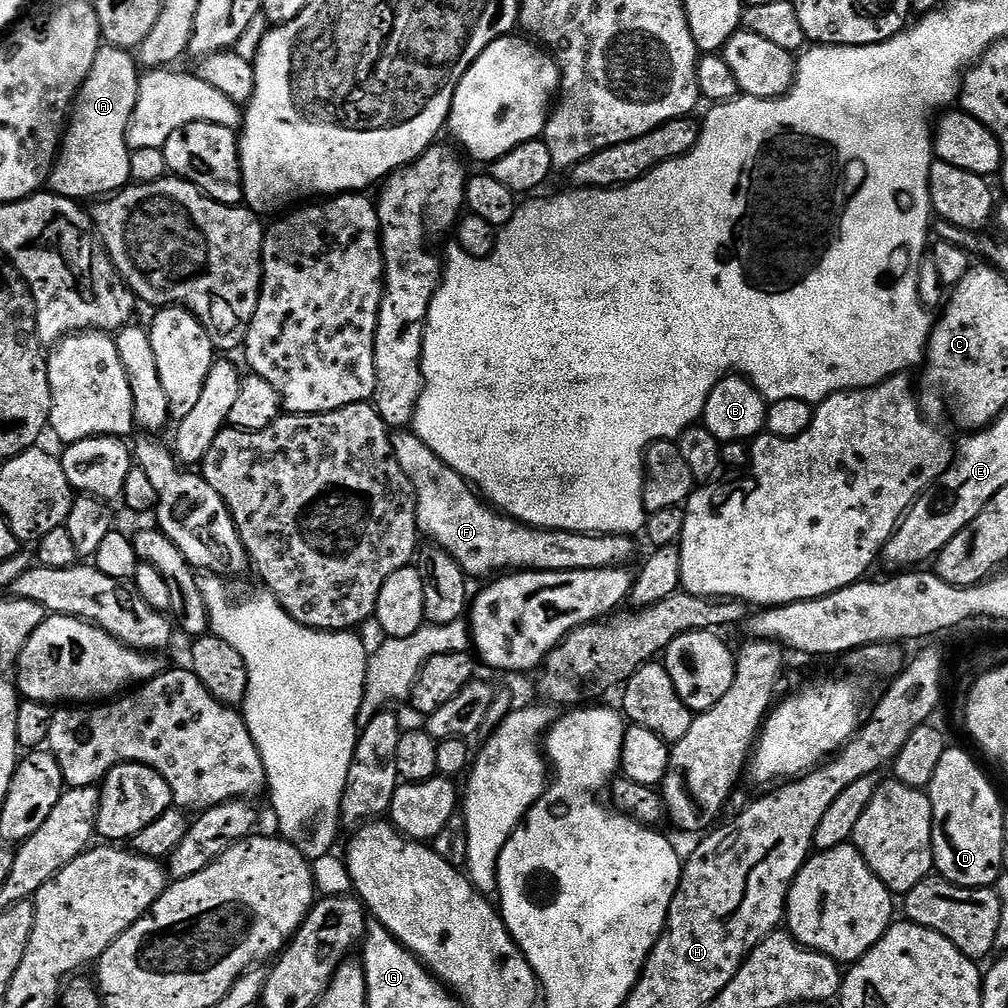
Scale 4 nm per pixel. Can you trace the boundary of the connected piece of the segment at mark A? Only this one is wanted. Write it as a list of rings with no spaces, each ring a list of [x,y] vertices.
[[[100,47],[90,74],[86,74],[86,82],[82,82],[72,102],[60,151],[48,176],[47,187],[56,195],[77,202],[95,201],[128,187],[132,154],[126,142],[126,130],[138,102],[141,75],[137,57],[129,49]]]

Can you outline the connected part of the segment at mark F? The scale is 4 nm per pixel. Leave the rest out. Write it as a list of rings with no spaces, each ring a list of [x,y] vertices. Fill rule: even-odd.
[[[400,430],[392,436],[392,449],[394,450],[394,458],[398,458],[398,466],[402,466],[402,470],[406,474],[406,478],[410,478],[410,482],[416,491],[416,527],[421,533],[428,535],[427,539],[431,543],[444,548],[458,562],[458,566],[462,566],[464,575],[469,578],[475,576],[486,576],[490,572],[492,574],[500,574],[505,570],[531,570],[534,572],[565,572],[566,570],[598,570],[599,568],[623,568],[631,565],[631,560],[636,556],[636,544],[631,535],[621,534],[618,532],[567,532],[566,530],[554,530],[553,528],[534,528],[530,524],[522,524],[518,520],[505,516],[503,512],[492,507],[491,504],[485,502],[478,495],[477,489],[464,479],[462,474],[458,474],[446,462],[442,462],[442,458],[438,458],[438,454],[434,454],[434,450],[430,450],[430,446],[426,446],[426,442],[422,442],[422,438],[418,438],[415,431]]]

